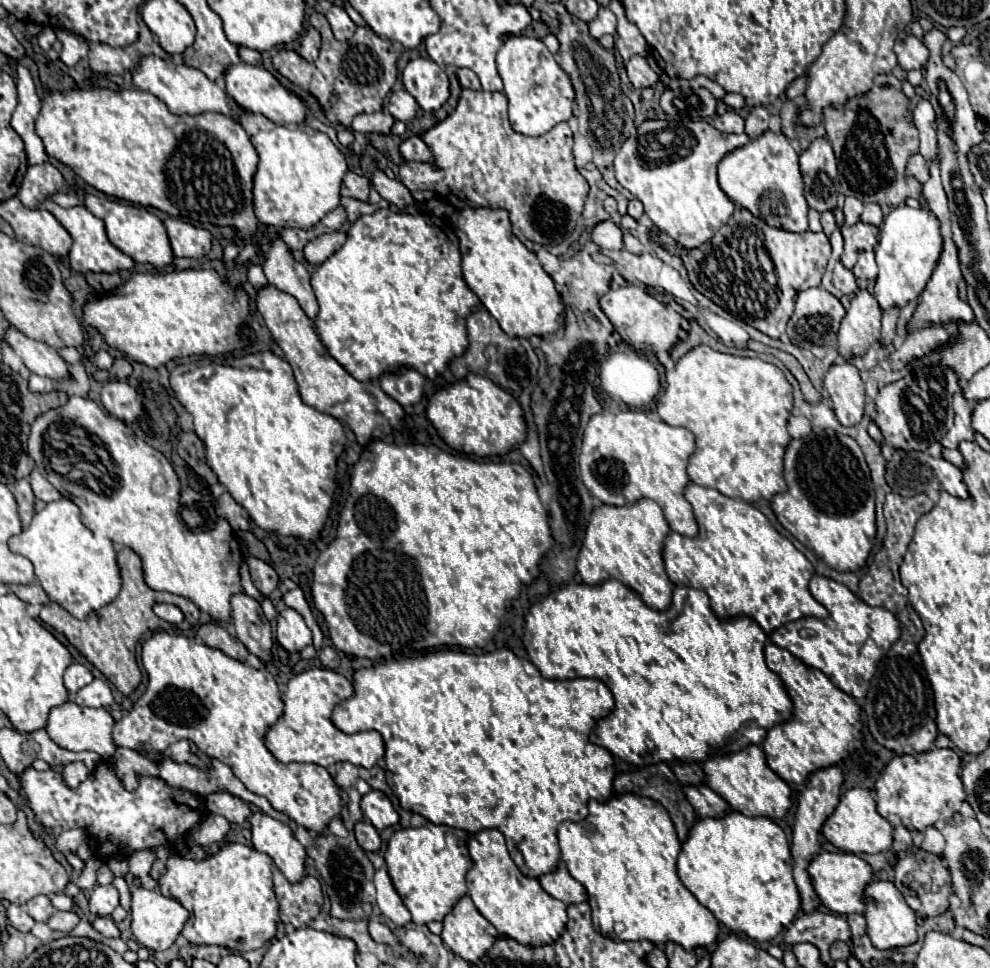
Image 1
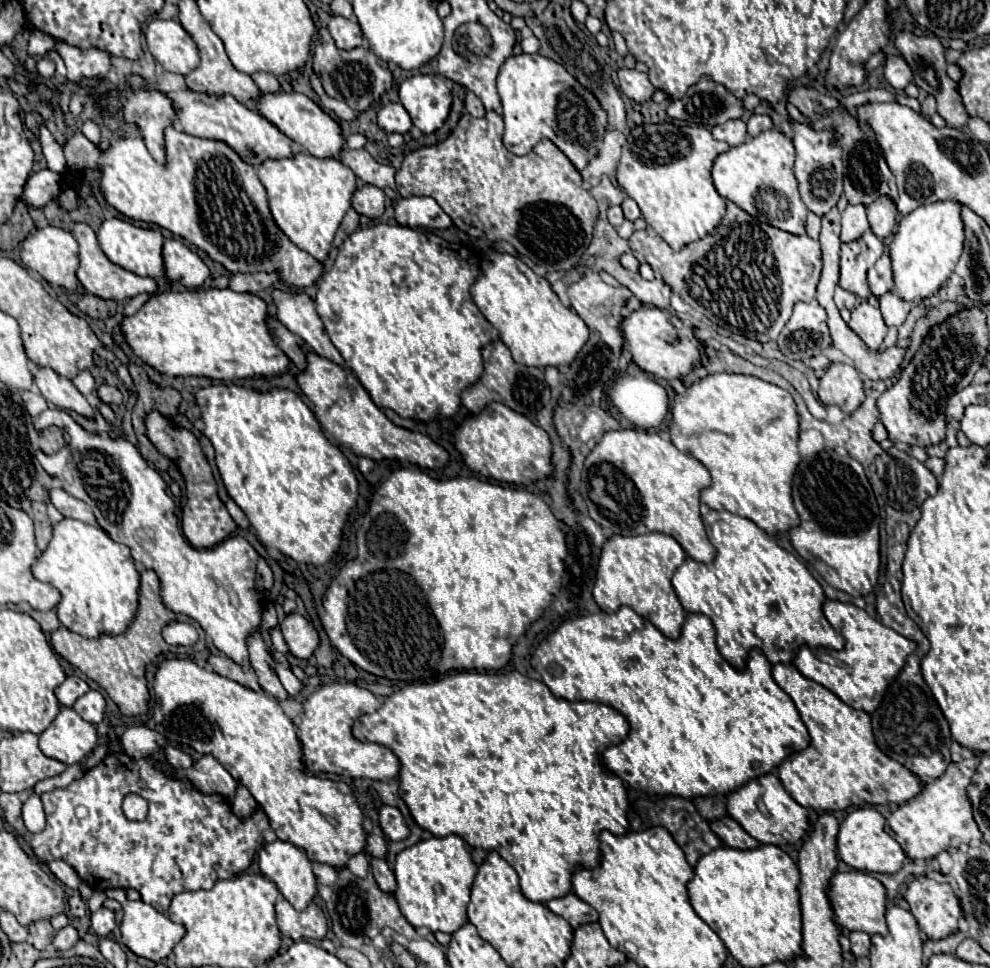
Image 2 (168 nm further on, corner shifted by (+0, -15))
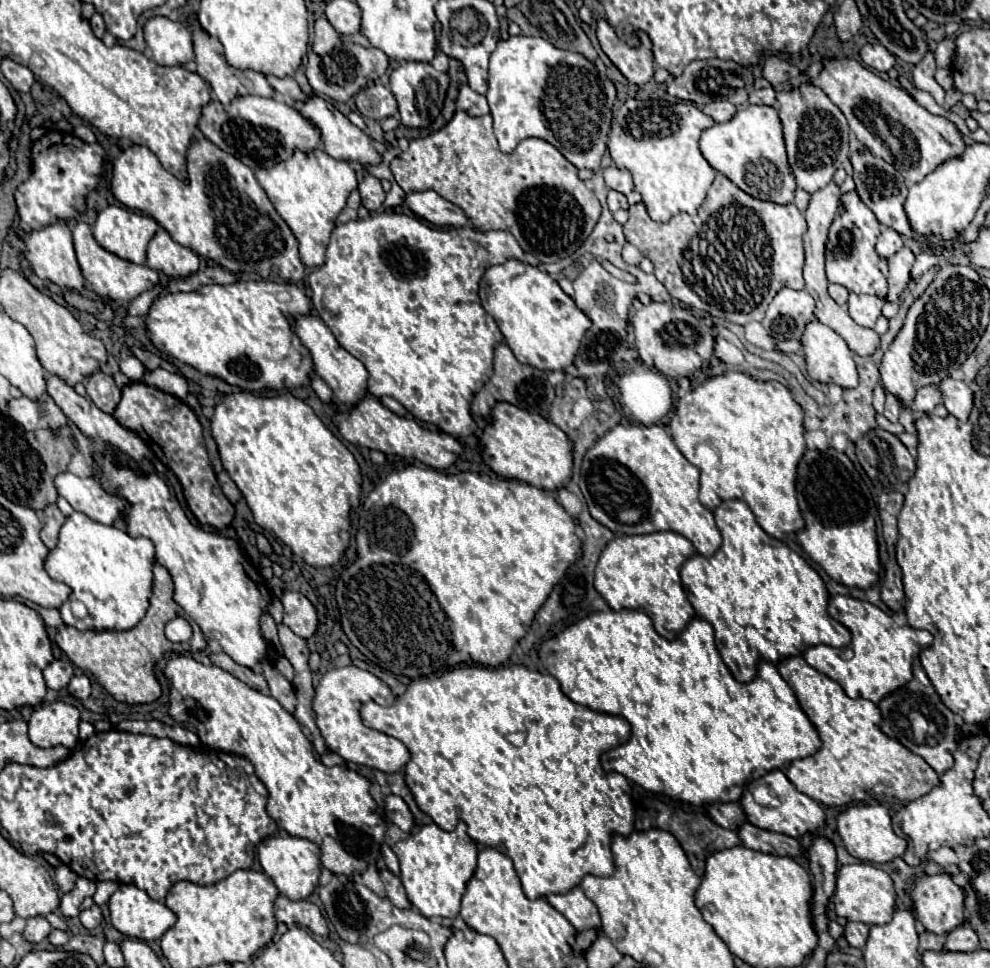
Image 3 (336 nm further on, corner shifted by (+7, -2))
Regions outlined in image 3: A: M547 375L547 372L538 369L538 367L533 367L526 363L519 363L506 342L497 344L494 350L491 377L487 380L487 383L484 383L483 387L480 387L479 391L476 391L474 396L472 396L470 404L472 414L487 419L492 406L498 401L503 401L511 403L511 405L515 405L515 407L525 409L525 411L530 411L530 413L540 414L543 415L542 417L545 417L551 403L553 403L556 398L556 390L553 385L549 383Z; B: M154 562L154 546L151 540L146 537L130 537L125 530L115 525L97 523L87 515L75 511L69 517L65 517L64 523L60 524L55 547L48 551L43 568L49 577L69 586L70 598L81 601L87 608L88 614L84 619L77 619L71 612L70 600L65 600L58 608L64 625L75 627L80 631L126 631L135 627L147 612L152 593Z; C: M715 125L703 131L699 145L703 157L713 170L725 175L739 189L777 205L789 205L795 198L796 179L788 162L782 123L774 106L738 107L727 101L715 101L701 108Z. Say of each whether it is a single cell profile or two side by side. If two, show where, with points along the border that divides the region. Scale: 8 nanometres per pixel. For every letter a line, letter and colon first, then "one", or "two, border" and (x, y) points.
A: one
B: one
C: two, border (739, 107), (729, 120), (715, 123)

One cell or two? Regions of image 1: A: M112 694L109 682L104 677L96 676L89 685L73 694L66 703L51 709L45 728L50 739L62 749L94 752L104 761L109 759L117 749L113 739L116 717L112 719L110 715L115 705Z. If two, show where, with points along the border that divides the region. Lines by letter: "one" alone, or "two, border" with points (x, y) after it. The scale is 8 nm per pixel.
A: two, border (71, 697), (81, 706), (108, 707), (111, 709)

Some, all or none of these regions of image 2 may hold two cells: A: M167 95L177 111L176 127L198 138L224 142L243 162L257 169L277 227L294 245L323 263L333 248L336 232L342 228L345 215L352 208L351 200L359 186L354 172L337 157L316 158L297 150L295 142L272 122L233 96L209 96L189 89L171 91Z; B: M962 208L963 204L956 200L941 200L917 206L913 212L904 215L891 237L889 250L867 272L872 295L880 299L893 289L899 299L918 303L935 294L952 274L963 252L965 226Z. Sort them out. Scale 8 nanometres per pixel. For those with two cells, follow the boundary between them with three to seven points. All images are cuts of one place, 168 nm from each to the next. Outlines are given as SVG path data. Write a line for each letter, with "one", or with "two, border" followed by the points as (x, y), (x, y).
A: two, border (297, 150), (292, 156), (266, 159), (257, 169)
B: two, border (887, 251), (892, 271), (892, 288)

